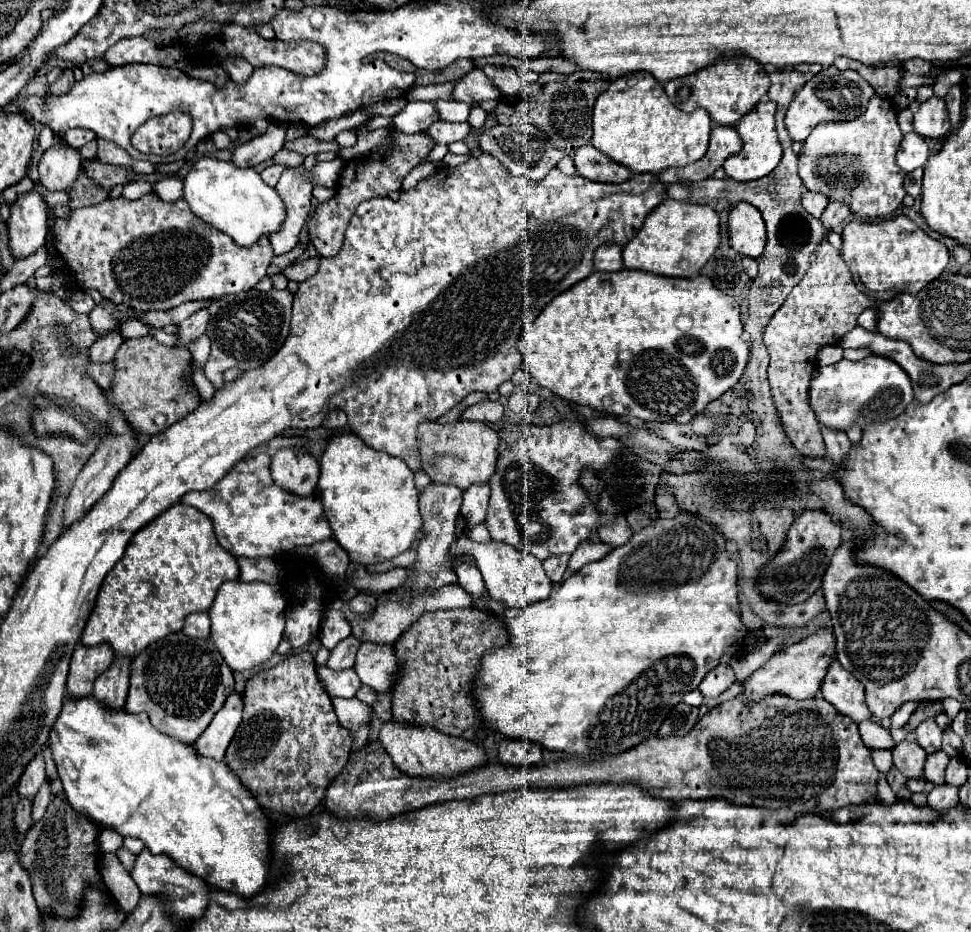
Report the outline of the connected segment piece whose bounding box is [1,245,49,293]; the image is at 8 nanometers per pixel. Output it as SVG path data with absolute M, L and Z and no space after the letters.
M43 245L33 255L25 257L25 259L19 259L13 265L13 269L5 273L5 277L1 281L1 293L7 291L7 289L11 289L11 287L15 287L15 285L19 285L19 283L27 283L39 267L47 265L47 261L49 261L49 249L47 249L47 245Z

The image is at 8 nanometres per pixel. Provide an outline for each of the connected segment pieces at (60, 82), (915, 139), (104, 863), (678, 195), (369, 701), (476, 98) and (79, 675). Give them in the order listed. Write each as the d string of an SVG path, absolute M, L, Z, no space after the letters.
M67 67L67 69L63 71L63 75L61 75L55 83L49 85L49 95L63 95L65 91L69 91L69 87L73 87L73 83L75 83L73 71Z
M907 133L897 151L897 165L909 173L917 167L925 167L927 157L929 157L929 149L925 139L921 139L921 135Z
M113 853L101 855L99 871L101 871L103 883L109 889L111 897L115 897L117 903L123 907L123 911L129 913L141 897L141 891L135 885L135 881L131 879L129 871L125 871L125 867L121 867L121 861Z
M667 185L665 197L667 199L687 199L689 197L689 189L683 187L683 185Z
M363 685L363 687L359 687L357 689L357 695L355 695L359 701L363 701L365 705L375 705L375 701L377 701L377 693L371 689L371 687L367 687L367 685Z
M473 69L465 73L453 87L453 99L463 101L467 105L477 105L485 99L499 99L499 91L495 85L483 75L481 69Z
M79 643L71 657L67 695L71 695L73 699L91 695L95 679L111 665L113 657L115 657L113 647L109 647L107 643L99 643L93 647Z

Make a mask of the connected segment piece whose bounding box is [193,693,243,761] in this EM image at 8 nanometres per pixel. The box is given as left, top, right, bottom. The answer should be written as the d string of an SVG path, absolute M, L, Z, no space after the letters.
M233 693L225 701L225 707L217 711L217 719L213 719L209 731L205 731L205 735L201 735L197 743L193 743L197 753L201 753L203 757L211 757L215 761L223 761L225 751L241 723L241 715L243 715L243 699L239 693Z

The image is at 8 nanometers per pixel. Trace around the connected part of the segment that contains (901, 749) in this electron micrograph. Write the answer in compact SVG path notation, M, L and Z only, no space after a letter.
M901 741L897 747L893 747L893 763L895 767L907 777L923 777L923 763L925 763L925 751L917 747L917 743Z

